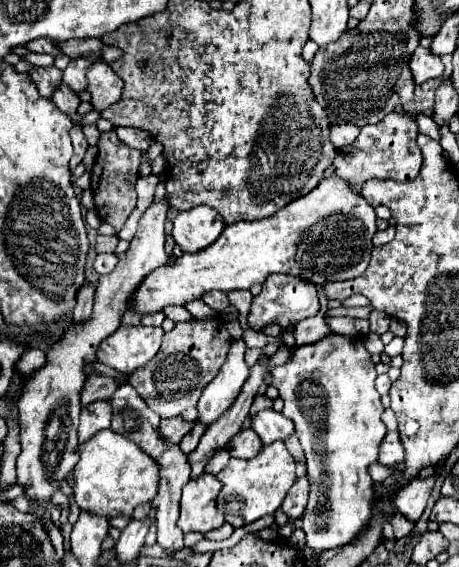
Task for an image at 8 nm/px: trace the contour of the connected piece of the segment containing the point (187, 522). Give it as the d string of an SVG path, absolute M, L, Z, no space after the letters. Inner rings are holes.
M203 474L203 478L191 480L183 488L179 516L179 528L183 532L205 534L225 522L223 514L217 510L217 494L221 488L223 486L215 474Z

